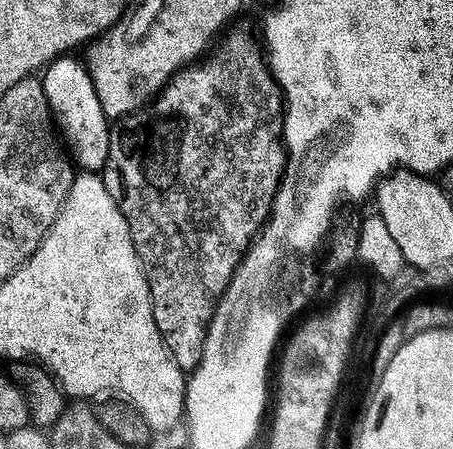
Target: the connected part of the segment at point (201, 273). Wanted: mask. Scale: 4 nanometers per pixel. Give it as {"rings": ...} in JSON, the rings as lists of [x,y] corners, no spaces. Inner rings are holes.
{"rings":[[[229,29],[215,43],[214,49],[203,60],[177,70],[175,76],[163,86],[160,93],[144,109],[136,110],[125,118],[117,118],[111,123],[108,132],[108,159],[102,171],[106,188],[120,205],[122,216],[130,228],[136,254],[144,254],[144,261],[140,266],[144,269],[148,287],[152,293],[152,311],[154,320],[158,324],[158,332],[163,336],[164,343],[172,353],[178,368],[185,372],[191,372],[202,356],[204,333],[208,331],[212,310],[216,307],[216,302],[222,296],[224,289],[227,288],[228,281],[231,280],[236,265],[243,258],[249,242],[256,237],[258,227],[265,221],[272,195],[280,185],[280,179],[286,169],[286,151],[282,145],[282,92],[276,85],[271,71],[266,69],[265,63],[264,66],[260,63],[262,50],[257,39],[255,42],[244,30],[231,30]]]}

